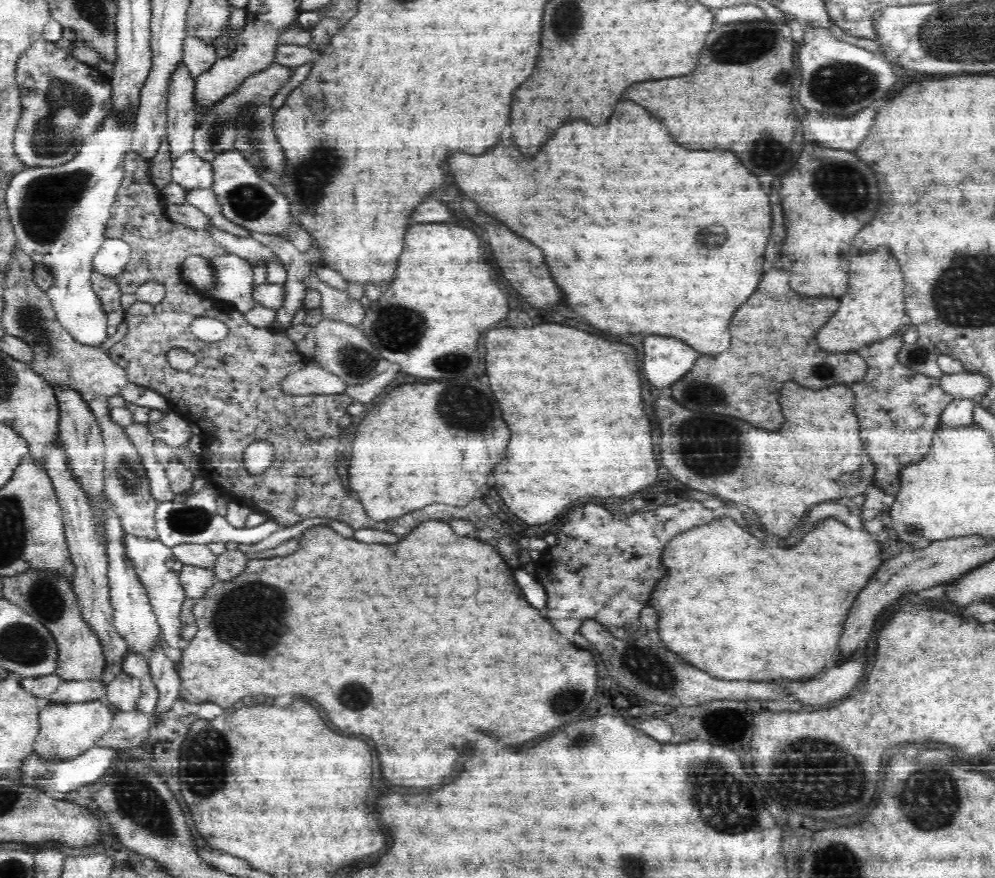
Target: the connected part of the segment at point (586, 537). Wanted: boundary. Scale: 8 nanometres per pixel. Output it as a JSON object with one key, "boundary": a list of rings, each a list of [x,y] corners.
{"boundary":[[[680,500],[670,506],[658,506],[650,512],[620,512],[614,514],[600,504],[586,504],[578,506],[570,512],[568,524],[558,530],[557,540],[550,546],[548,552],[542,552],[537,562],[535,576],[545,586],[548,593],[546,616],[554,620],[565,618],[592,619],[604,625],[616,638],[634,637],[640,627],[640,616],[644,607],[648,606],[648,596],[652,592],[656,580],[664,574],[661,566],[661,552],[666,543],[676,535],[686,532],[696,525],[704,524],[720,516],[736,518],[736,512],[730,506],[720,508],[706,508],[698,500]]]}

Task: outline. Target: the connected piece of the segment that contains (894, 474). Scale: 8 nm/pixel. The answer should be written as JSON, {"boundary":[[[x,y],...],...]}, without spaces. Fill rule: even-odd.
{"boundary":[[[897,331],[880,341],[858,346],[855,350],[866,360],[868,370],[862,381],[848,384],[853,390],[853,407],[860,422],[864,451],[875,467],[872,483],[890,500],[900,488],[900,466],[929,452],[932,432],[939,426],[944,409],[955,399],[942,387],[939,377],[928,376],[899,359],[904,343],[902,333]]]}

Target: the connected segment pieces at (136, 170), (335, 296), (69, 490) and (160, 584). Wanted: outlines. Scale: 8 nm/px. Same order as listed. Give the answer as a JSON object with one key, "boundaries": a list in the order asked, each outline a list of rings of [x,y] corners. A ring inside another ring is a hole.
{"boundaries":[[[[133,150],[128,152],[122,170],[124,178],[110,210],[105,232],[106,239],[118,239],[129,249],[125,276],[119,280],[118,288],[122,294],[134,294],[142,282],[159,280],[166,285],[167,293],[157,306],[138,300],[125,311],[127,334],[110,347],[109,355],[124,370],[129,382],[165,395],[164,399],[171,408],[188,422],[202,416],[216,421],[216,440],[202,458],[202,476],[209,485],[230,496],[234,503],[265,513],[281,527],[296,524],[310,516],[328,516],[348,522],[354,528],[372,526],[404,536],[422,520],[463,518],[474,524],[480,540],[500,548],[504,560],[518,568],[518,546],[502,530],[500,518],[480,498],[474,498],[466,505],[436,502],[384,522],[376,522],[366,514],[364,506],[338,476],[336,446],[341,442],[342,429],[338,420],[346,414],[346,408],[353,400],[345,392],[306,397],[284,394],[280,380],[290,372],[296,372],[307,359],[288,337],[286,329],[274,330],[268,326],[260,328],[259,325],[249,324],[245,313],[233,304],[214,299],[199,290],[190,290],[183,278],[182,264],[190,256],[218,259],[232,254],[231,249],[216,242],[206,229],[189,228],[164,214],[162,191],[146,175],[148,161],[143,156]],[[202,317],[214,318],[226,324],[228,334],[214,342],[198,338],[191,326],[197,318]],[[171,350],[190,352],[196,364],[188,370],[174,368],[168,362],[167,354]],[[254,442],[268,442],[273,446],[272,465],[255,475],[248,473],[243,466],[243,454]]],[[[318,276],[308,278],[307,286],[315,286],[321,292],[322,320],[338,321],[352,327],[358,327],[362,322],[364,306],[352,299],[347,289],[330,286]]],[[[59,448],[52,452],[52,456],[48,456],[46,474],[51,479],[57,502],[62,510],[65,539],[72,562],[76,567],[76,580],[71,586],[76,595],[76,610],[80,611],[80,618],[100,641],[100,648],[104,653],[104,672],[98,683],[101,690],[106,690],[107,686],[123,671],[124,661],[130,654],[126,641],[120,636],[113,623],[115,612],[111,603],[111,586],[108,577],[109,559],[105,558],[104,550],[101,550],[100,543],[96,542],[96,535],[93,534],[93,516],[90,516],[89,500],[85,498],[84,491],[80,490],[76,480],[69,475],[69,469],[66,468],[64,456],[61,455]]],[[[123,531],[121,542],[121,550],[124,551],[128,563],[132,564],[137,580],[140,580],[157,616],[165,640],[164,644],[172,648],[182,647],[179,615],[180,606],[186,599],[186,595],[184,595],[184,590],[179,582],[179,575],[185,564],[176,558],[171,547],[158,540],[157,537],[140,536],[139,533]]]]}

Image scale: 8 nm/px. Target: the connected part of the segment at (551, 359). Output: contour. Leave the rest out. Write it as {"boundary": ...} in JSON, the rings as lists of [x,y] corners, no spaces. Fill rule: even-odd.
{"boundary":[[[548,322],[532,328],[494,328],[484,334],[486,374],[512,430],[506,458],[496,466],[496,488],[506,506],[528,524],[556,518],[580,496],[622,496],[658,478],[652,422],[644,412],[638,350],[572,326]]]}

